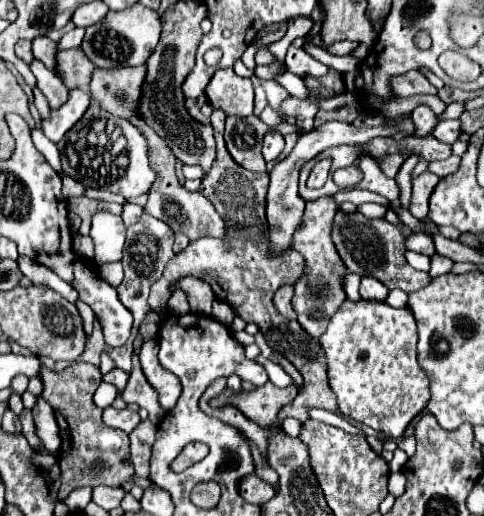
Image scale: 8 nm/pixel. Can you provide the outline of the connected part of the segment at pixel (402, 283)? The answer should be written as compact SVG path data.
M338 212L334 218L334 226L332 226L332 238L334 238L336 250L338 250L344 266L350 272L356 272L360 276L378 278L390 290L400 288L404 292L414 292L414 290L420 290L420 286L426 286L430 282L430 276L426 272L418 272L406 264L404 238L408 234L414 234L414 230L408 226L404 226L404 230L400 230L400 226L392 226L386 220L364 218L360 212L354 212L354 214Z

